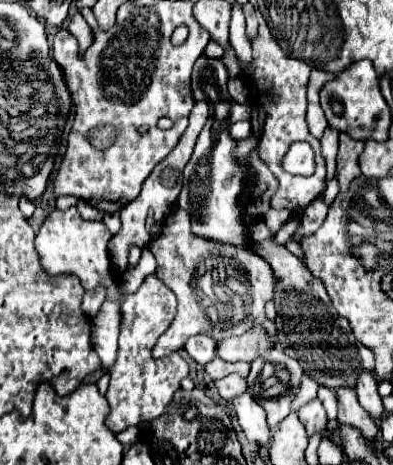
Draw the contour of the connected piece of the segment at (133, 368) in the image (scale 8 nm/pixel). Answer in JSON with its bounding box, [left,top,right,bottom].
[108,276,188,434]

